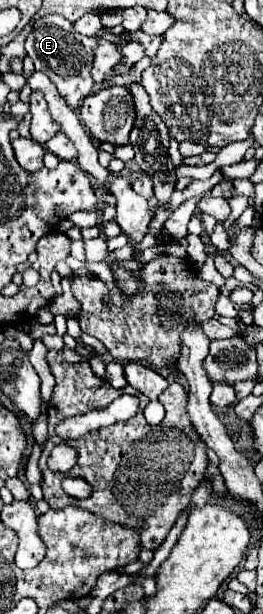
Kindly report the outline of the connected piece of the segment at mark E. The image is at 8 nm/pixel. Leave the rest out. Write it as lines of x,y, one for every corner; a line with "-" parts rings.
42,17
34,21
32,31
26,37
26,53
34,61
36,71
42,71
50,77
50,81
56,85
64,101
76,109
84,97
92,93
92,77
90,77
90,67
94,59
94,47
96,47
96,37
84,37
74,31
74,25
60,17

